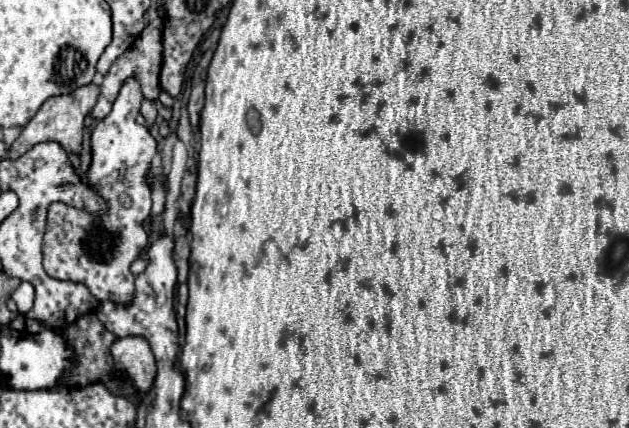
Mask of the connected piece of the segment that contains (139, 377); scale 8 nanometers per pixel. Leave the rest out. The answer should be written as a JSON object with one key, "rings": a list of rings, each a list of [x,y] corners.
{"rings":[[[141,337],[117,339],[111,347],[111,355],[117,363],[115,367],[119,369],[119,373],[131,379],[141,395],[153,389],[157,365],[145,339]]]}

